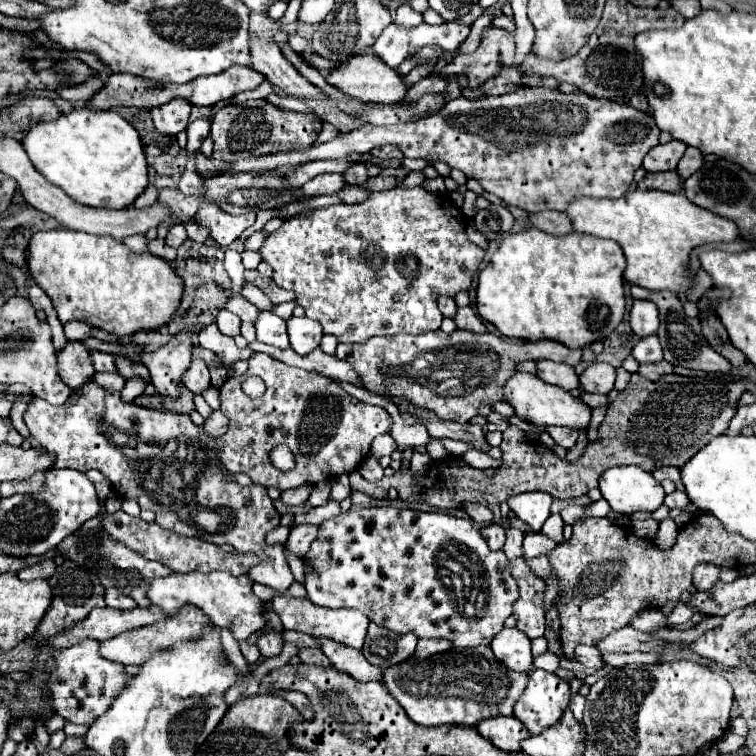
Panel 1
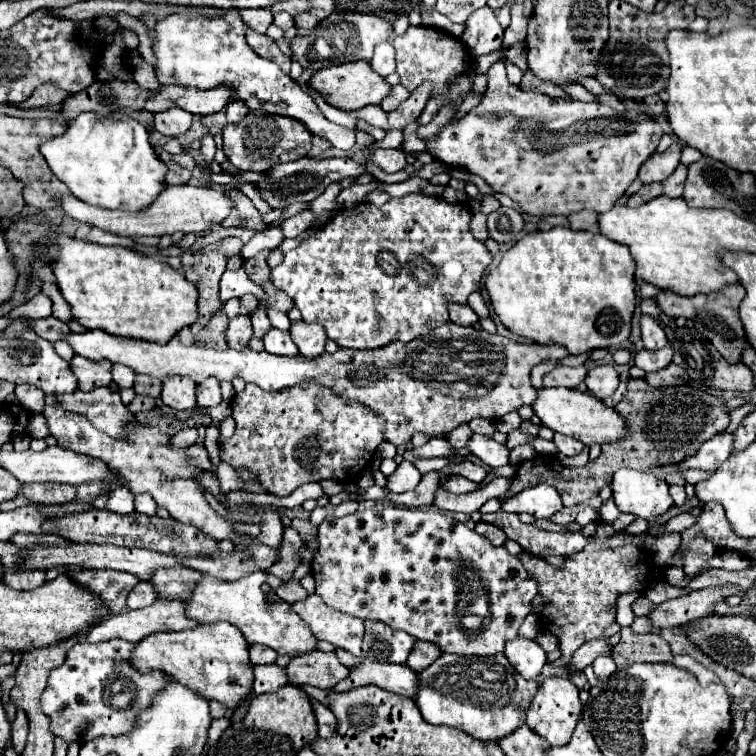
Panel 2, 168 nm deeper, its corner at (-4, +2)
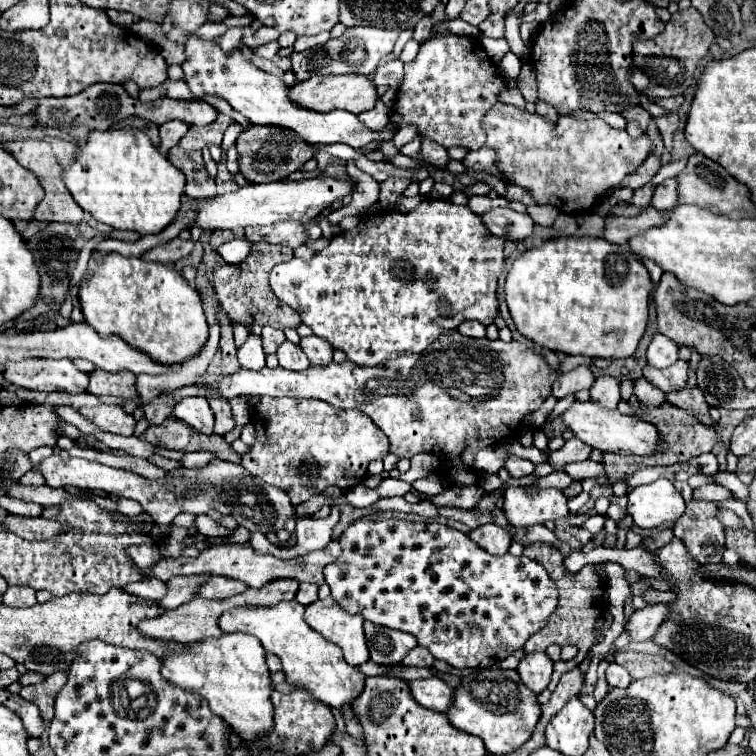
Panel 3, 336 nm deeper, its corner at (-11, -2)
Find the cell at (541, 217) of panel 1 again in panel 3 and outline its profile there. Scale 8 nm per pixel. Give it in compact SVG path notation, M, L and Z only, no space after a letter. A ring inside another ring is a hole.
M649 207L647 211L643 211L643 213L637 215L635 219L607 217L607 219L605 219L605 231L603 231L603 237L605 237L609 243L625 245L625 243L631 239L631 235L649 229L649 225L659 225L663 215L665 215L665 211L657 211L657 209Z

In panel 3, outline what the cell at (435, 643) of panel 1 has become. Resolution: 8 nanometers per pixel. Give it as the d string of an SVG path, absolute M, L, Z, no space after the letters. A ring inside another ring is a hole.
M415 647L415 649L411 649L411 653L407 653L407 657L403 659L403 665L411 665L411 667L431 667L433 661L435 661L435 657L431 655L429 649Z

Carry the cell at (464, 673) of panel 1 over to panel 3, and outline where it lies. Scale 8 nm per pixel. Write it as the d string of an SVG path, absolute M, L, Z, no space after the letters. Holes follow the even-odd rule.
M499 667L471 669L461 675L461 685L455 687L445 717L451 721L453 727L481 737L487 753L505 755L529 741L537 721L541 719L541 707L537 703L537 695L523 685L517 671Z

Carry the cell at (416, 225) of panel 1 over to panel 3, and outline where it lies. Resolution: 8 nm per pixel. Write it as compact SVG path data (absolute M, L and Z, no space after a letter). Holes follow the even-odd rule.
M425 199L415 209L407 211L407 213L401 213L401 211L381 211L377 215L363 213L359 217L359 225L355 229L343 231L343 233L335 235L329 241L329 245L325 249L317 251L309 261L295 259L293 257L287 263L275 265L273 271L271 271L271 289L273 289L273 293L283 303L287 303L289 307L293 307L301 315L301 321L307 327L311 327L311 331L317 337L323 337L335 349L341 349L353 363L359 363L359 365L379 365L379 363L383 363L387 359L399 357L401 353L421 353L441 333L451 331L451 329L457 329L459 323L465 321L465 319L477 319L483 325L493 323L493 319L497 315L497 305L499 305L497 303L497 295L495 295L495 291L497 291L497 279L499 279L499 275L503 271L503 265L505 265L503 243L505 243L503 239L485 233L485 227L481 223L481 217L475 215L467 205L455 205L455 203L445 201L445 199Z

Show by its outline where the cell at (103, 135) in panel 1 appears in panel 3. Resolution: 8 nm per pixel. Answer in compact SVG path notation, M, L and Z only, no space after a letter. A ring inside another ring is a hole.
M141 129L91 131L75 161L63 169L63 183L79 207L97 221L141 235L163 231L177 215L185 175L173 167Z

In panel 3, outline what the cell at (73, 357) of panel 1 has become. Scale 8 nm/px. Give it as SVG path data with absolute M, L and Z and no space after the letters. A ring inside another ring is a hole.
M95 369L89 373L91 383L87 387L89 393L95 395L113 395L121 399L135 399L135 375L131 371L117 371L117 373L107 373L101 369Z

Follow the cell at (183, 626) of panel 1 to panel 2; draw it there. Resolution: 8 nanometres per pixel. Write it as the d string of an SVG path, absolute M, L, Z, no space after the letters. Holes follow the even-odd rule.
M224 621L186 631L154 633L134 645L134 665L144 673L164 671L194 693L204 695L204 699L220 701L226 709L236 709L252 691L254 681L248 643L234 625Z

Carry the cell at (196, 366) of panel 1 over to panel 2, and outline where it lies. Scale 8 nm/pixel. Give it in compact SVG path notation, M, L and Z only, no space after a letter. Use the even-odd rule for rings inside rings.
M208 379L204 385L198 387L196 397L198 397L198 405L200 405L200 407L220 405L220 403L222 403L222 395L220 395L220 385L218 385L218 381L216 381L216 379Z

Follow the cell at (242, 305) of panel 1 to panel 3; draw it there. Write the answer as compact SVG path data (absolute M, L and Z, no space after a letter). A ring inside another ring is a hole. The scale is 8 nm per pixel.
M265 325L263 331L261 331L261 339L263 339L263 349L265 349L265 353L275 353L277 347L285 341L285 335L283 335L283 331Z

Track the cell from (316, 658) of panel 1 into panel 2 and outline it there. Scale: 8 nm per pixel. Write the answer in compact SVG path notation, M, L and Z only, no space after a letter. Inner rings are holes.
M312 651L290 659L286 671L288 683L292 683L294 687L312 685L320 689L332 689L338 681L346 679L350 669L338 661L336 653Z

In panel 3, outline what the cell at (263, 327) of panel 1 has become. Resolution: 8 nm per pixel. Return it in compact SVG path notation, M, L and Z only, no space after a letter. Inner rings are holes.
M283 341L277 349L277 357L279 357L279 365L285 369L293 369L293 371L303 371L307 369L311 363L305 357L305 353L301 351L299 345L291 343L291 341Z

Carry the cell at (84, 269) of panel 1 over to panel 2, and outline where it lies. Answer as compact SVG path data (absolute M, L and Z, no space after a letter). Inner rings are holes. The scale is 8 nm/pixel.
M64 235L58 241L58 249L60 249L60 255L52 265L58 287L64 295L64 299L72 307L72 317L86 329L104 329L118 337L142 339L142 341L152 341L152 343L164 345L182 327L190 327L198 319L196 285L192 285L186 277L182 277L168 263L160 263L160 261L156 261L148 255L142 255L134 249L128 249L128 247L118 247L118 245L108 247L108 245L88 243L88 241L72 239L72 237L64 237Z

